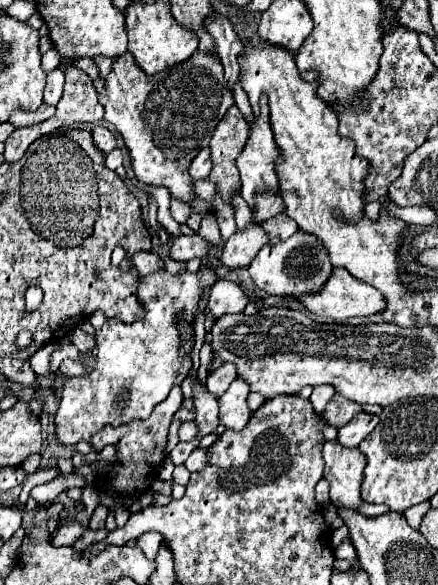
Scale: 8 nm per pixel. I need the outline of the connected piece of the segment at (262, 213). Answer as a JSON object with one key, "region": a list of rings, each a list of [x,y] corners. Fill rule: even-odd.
{"region":[[[273,193],[257,195],[257,211],[253,213],[253,221],[261,223],[261,221],[265,221],[269,217],[275,217],[281,211],[285,211],[285,203],[281,201],[281,197],[277,197]]]}

